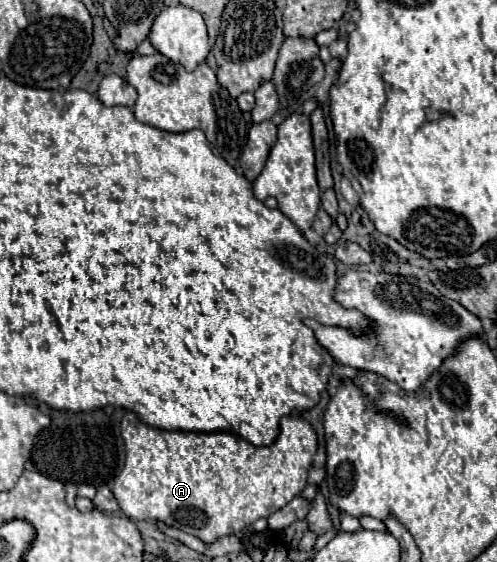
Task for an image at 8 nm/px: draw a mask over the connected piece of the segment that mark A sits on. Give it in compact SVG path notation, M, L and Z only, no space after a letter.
M135 413L123 415L121 437L125 441L125 465L111 487L121 511L133 521L165 521L167 525L191 533L205 543L239 533L257 519L273 515L273 511L297 497L307 485L307 473L317 451L317 435L313 427L297 415L289 415L281 421L281 433L269 447L255 447L245 439L233 437L231 433L155 429L141 425Z

